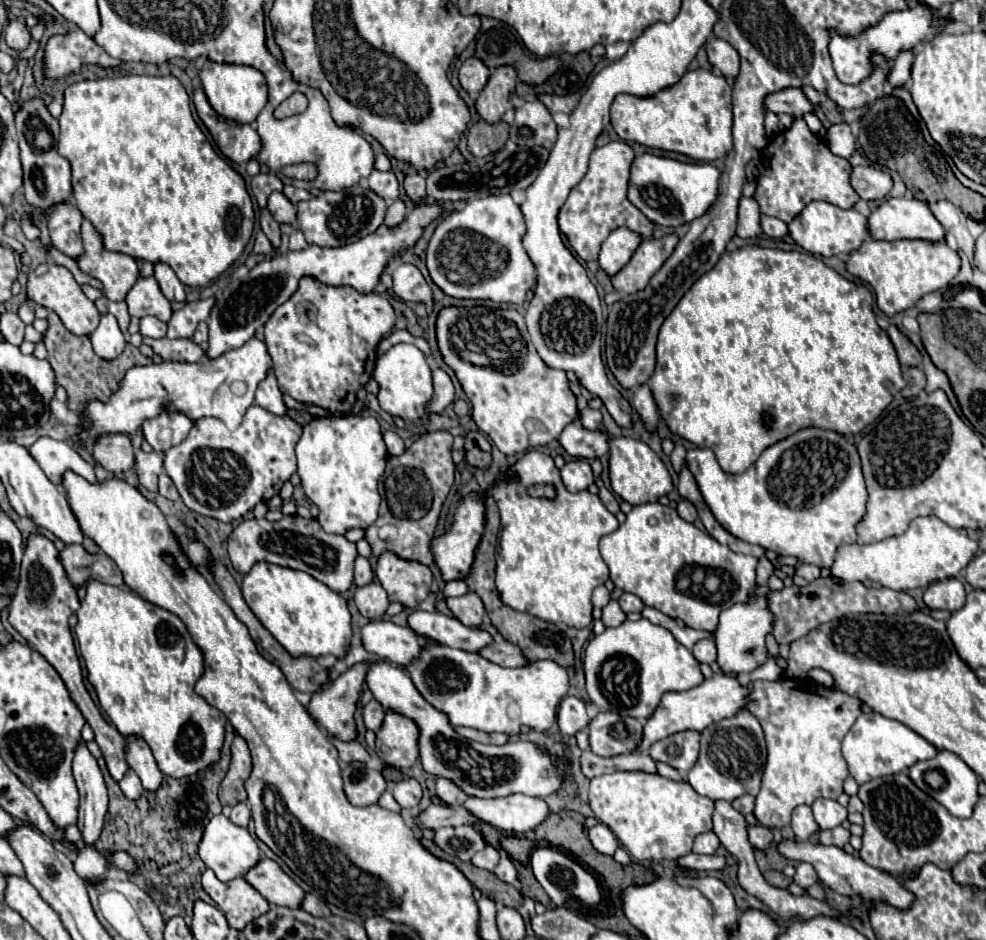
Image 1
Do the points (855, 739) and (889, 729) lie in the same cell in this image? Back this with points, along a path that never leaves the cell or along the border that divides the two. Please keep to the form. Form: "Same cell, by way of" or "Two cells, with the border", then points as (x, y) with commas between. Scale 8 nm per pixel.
Same cell, by way of (870, 735)

